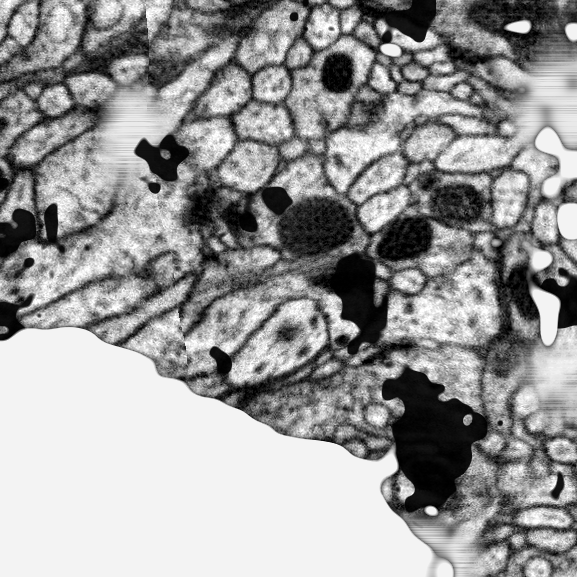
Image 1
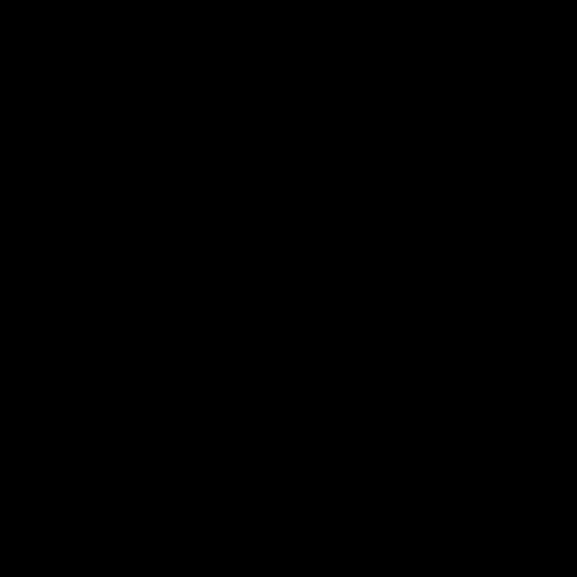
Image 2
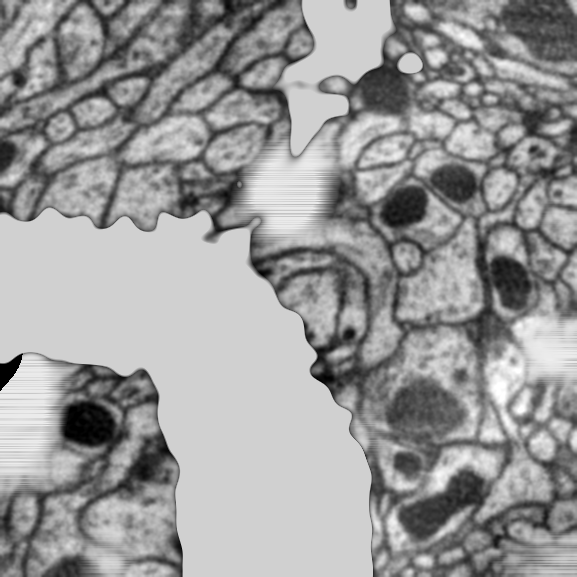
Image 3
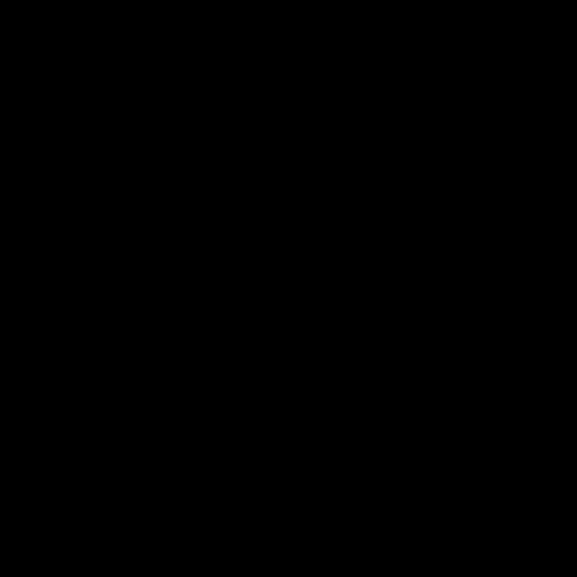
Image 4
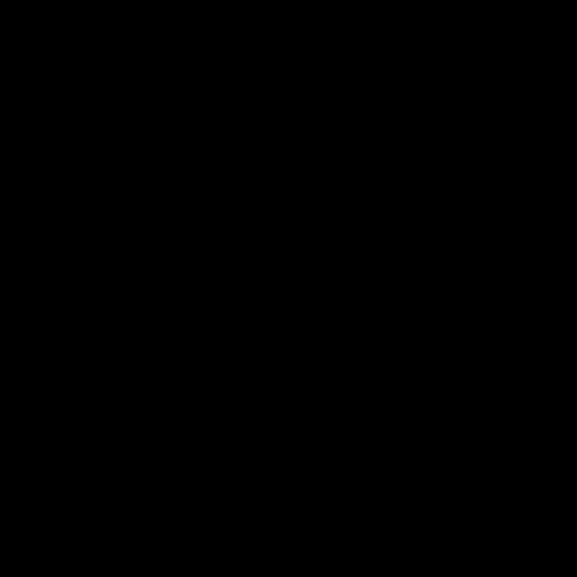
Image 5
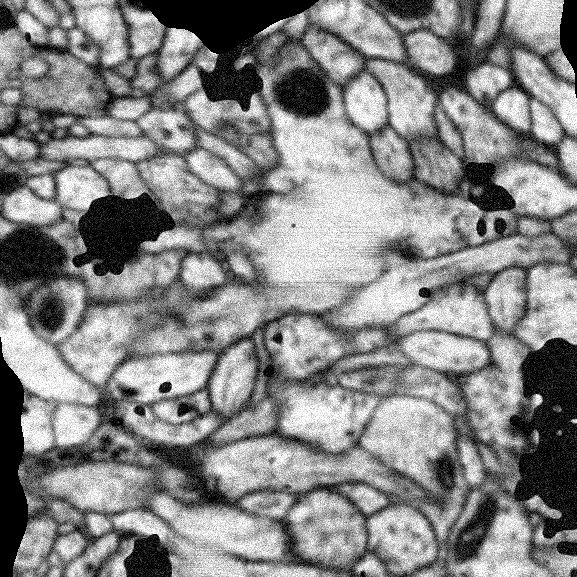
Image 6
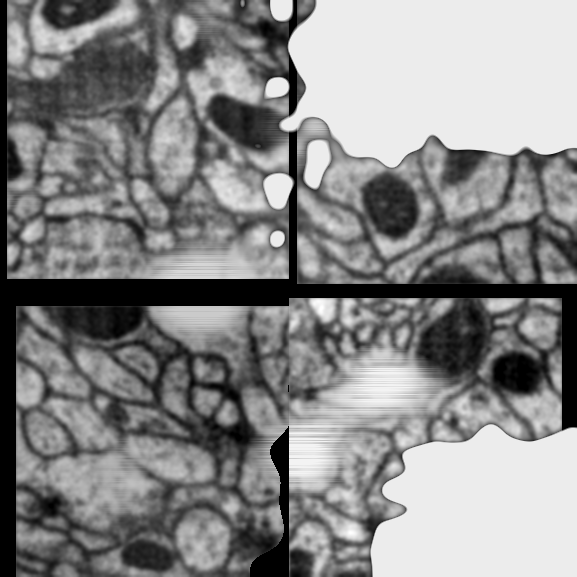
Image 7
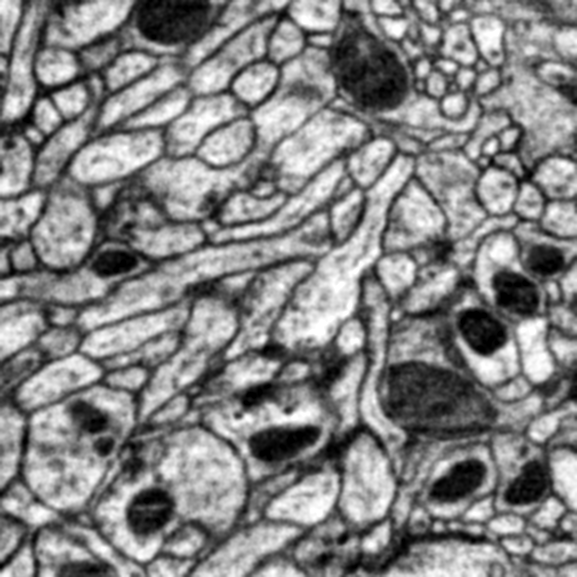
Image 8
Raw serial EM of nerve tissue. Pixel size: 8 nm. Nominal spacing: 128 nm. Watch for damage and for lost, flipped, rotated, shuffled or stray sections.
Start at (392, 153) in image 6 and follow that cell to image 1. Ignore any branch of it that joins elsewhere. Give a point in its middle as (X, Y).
(250, 165)

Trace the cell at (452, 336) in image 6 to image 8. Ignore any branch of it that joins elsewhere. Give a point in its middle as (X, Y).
(65, 373)

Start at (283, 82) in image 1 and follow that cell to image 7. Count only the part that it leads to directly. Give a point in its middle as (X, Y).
(26, 385)

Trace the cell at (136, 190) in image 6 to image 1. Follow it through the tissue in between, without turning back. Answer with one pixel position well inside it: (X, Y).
(462, 201)

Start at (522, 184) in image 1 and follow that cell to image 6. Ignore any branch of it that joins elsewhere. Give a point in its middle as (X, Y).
(83, 188)

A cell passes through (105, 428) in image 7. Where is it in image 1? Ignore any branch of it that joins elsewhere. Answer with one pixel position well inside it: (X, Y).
(269, 124)

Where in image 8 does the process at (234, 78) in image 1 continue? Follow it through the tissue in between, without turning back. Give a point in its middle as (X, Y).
(175, 102)

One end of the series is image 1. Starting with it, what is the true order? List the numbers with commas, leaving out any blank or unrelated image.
1, 3, 8, 7, 6

